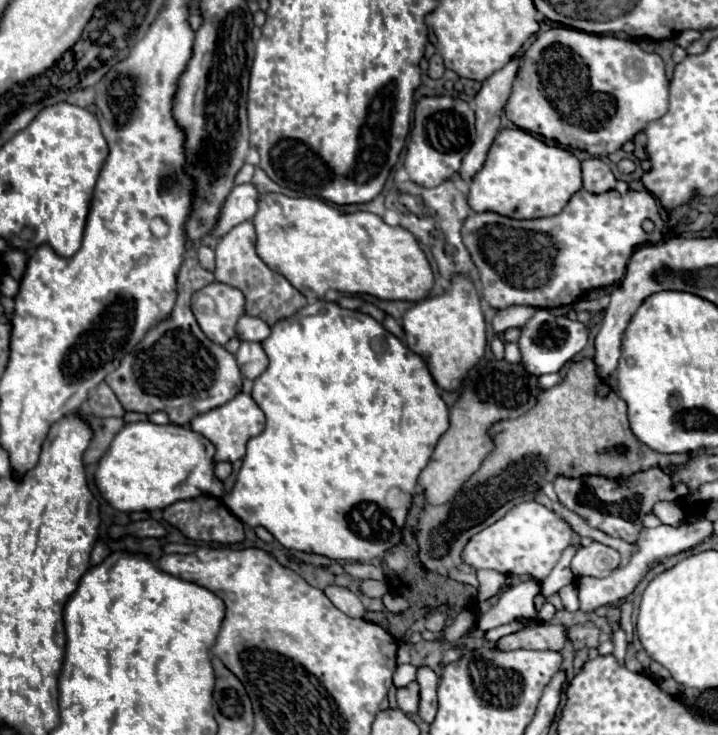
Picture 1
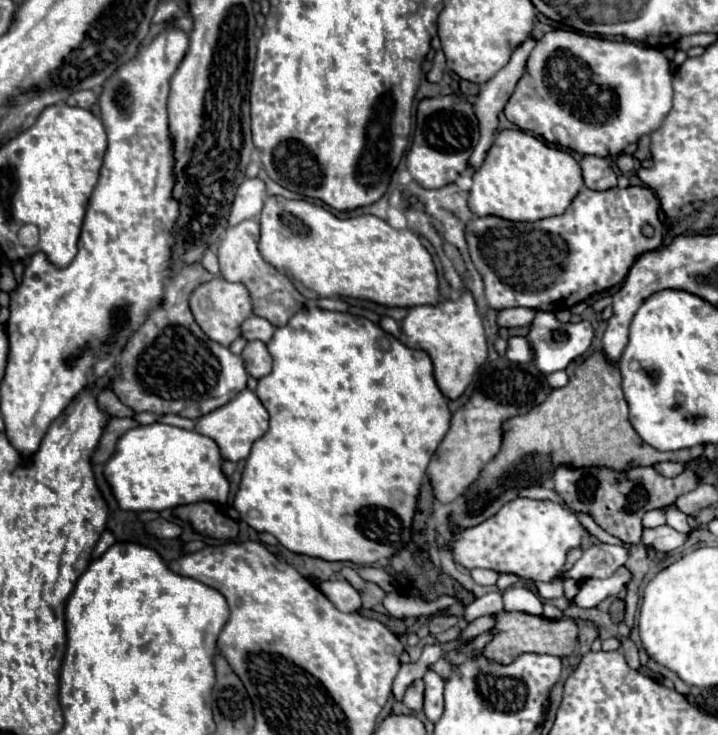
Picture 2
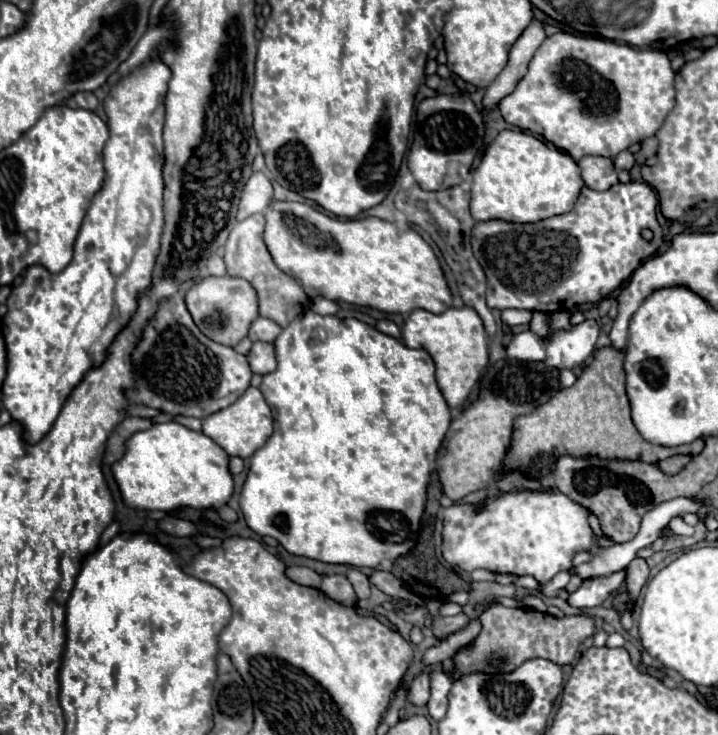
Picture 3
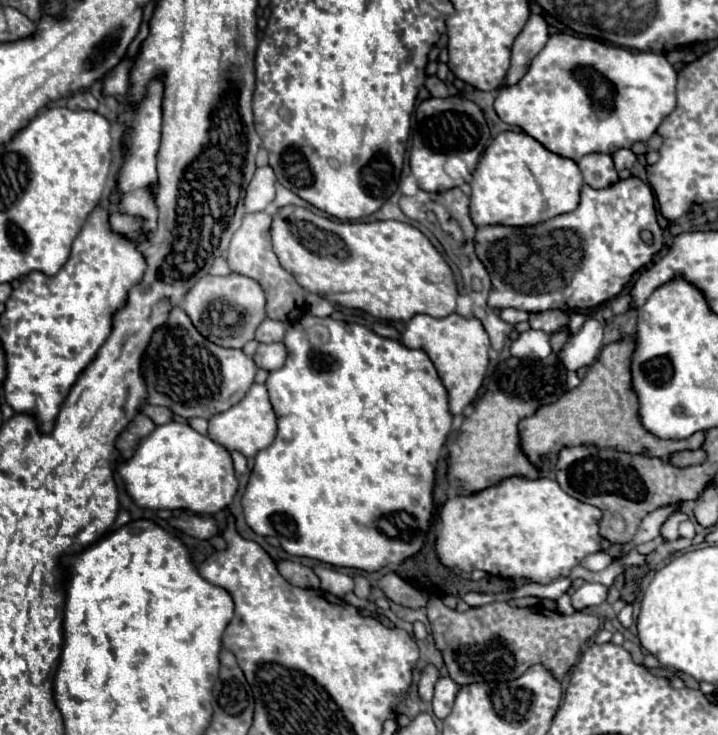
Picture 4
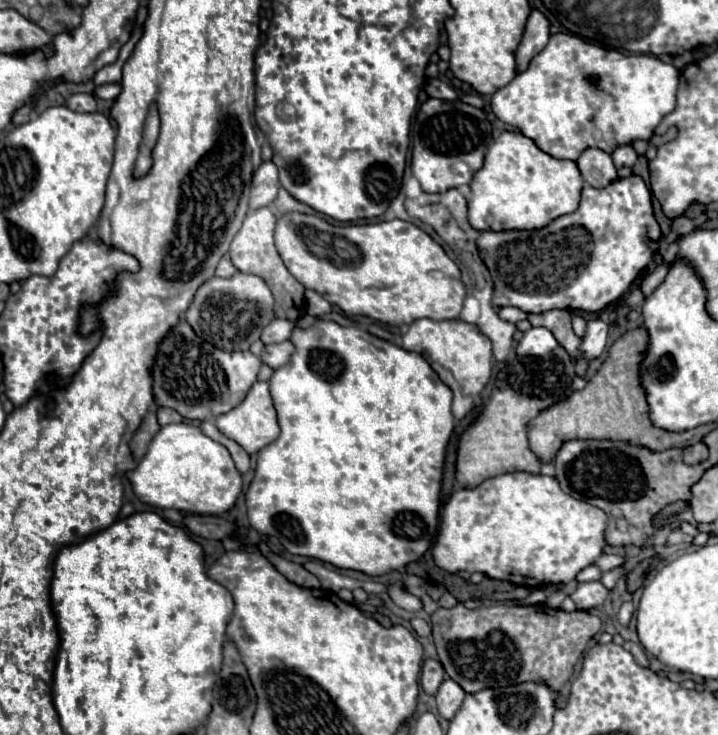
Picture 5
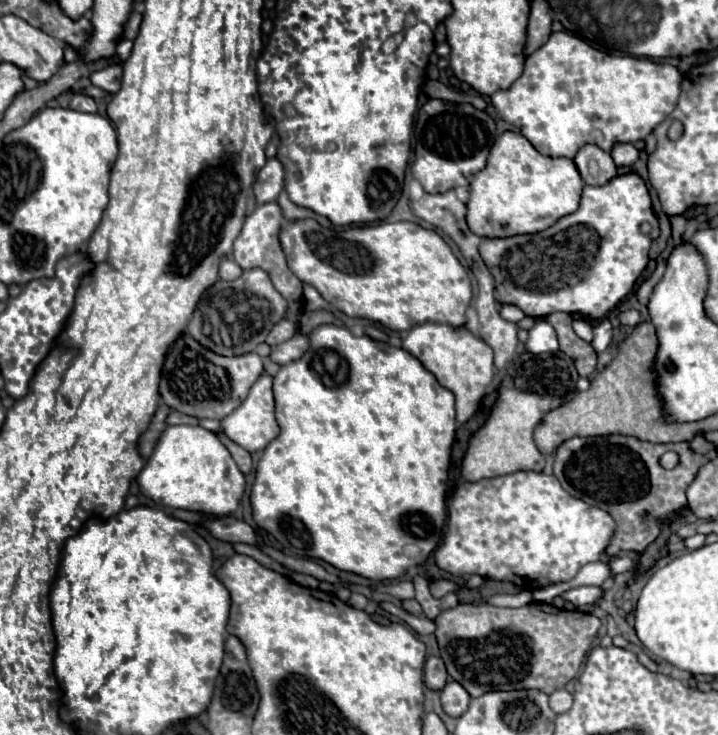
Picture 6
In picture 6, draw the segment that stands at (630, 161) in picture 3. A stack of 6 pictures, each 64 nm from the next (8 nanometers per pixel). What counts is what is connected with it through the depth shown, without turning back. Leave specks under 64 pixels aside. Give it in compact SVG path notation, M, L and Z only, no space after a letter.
M616 144L610 154L616 166L632 166L638 160L638 150L634 148L634 144Z

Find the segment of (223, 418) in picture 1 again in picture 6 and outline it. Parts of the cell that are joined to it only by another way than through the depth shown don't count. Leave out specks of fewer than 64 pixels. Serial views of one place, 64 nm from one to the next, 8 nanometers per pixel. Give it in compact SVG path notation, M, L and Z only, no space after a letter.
M260 376L254 386L250 388L250 394L248 398L232 412L228 414L224 420L222 420L222 428L226 432L226 436L240 444L242 448L246 448L248 452L258 452L258 450L264 450L266 444L270 440L274 440L280 432L278 424L276 424L276 418L274 418L274 398L272 398L272 376Z

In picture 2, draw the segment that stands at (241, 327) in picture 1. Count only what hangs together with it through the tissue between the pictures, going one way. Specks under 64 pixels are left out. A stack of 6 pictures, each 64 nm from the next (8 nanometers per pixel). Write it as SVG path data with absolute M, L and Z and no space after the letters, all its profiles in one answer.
M250 316L242 324L242 336L246 340L262 340L262 342L268 342L274 336L274 326L268 320L262 320L260 316Z

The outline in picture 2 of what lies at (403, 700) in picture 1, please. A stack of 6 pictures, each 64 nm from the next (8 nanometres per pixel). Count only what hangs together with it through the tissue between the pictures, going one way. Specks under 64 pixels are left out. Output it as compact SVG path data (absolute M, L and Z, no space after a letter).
M416 680L408 686L406 694L404 694L404 704L410 710L422 710L424 704L424 680Z

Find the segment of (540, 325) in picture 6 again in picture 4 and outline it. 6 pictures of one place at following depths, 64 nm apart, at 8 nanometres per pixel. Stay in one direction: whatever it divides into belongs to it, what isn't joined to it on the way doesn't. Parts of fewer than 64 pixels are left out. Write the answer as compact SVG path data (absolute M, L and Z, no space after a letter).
M528 330L528 332L522 332L518 336L518 340L512 342L510 346L510 352L512 356L516 358L532 358L532 360L542 360L546 358L552 348L550 348L550 336L542 330Z

